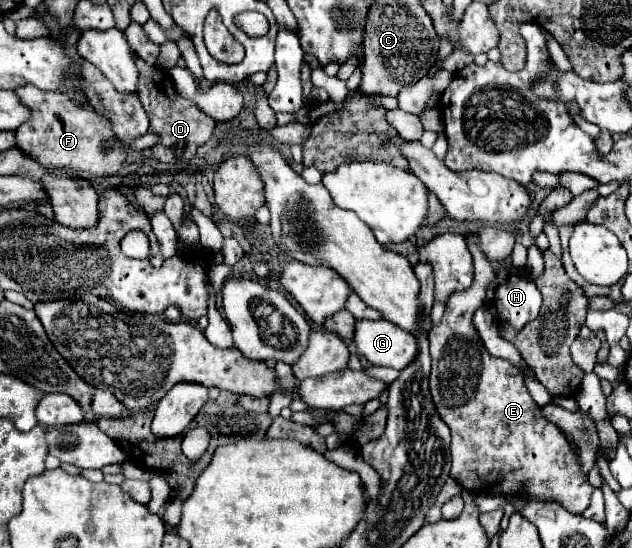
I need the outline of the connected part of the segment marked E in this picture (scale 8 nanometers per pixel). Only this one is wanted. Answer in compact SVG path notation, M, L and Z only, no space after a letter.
M468 232L465 238L473 257L474 283L470 289L452 295L452 299L446 303L446 313L442 321L430 331L430 393L438 415L452 431L452 479L458 481L462 489L476 495L552 499L564 505L570 513L580 515L588 509L594 487L588 483L588 473L582 469L578 453L574 451L568 437L554 423L540 415L540 405L526 389L524 373L510 361L492 357L472 325L472 315L480 305L484 305L486 289L496 279L496 273L488 259L482 255L475 233Z

